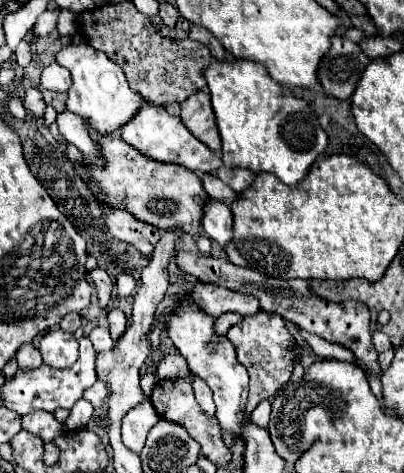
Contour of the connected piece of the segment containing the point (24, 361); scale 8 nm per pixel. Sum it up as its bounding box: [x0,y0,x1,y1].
[16,342,42,368]

